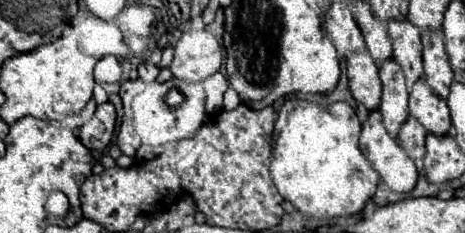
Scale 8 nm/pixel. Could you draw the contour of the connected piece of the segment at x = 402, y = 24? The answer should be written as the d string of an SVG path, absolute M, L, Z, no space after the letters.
M390 19L388 33L394 47L394 57L402 65L406 73L408 85L412 85L416 79L422 77L422 47L420 47L420 29L414 27L408 19Z

